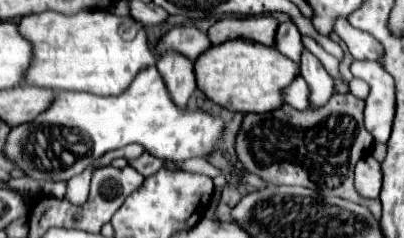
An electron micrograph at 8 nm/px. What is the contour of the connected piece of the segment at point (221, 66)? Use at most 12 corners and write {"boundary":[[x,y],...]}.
{"boundary":[[233,39],[195,59],[215,105],[283,105],[299,67],[275,47]]}

